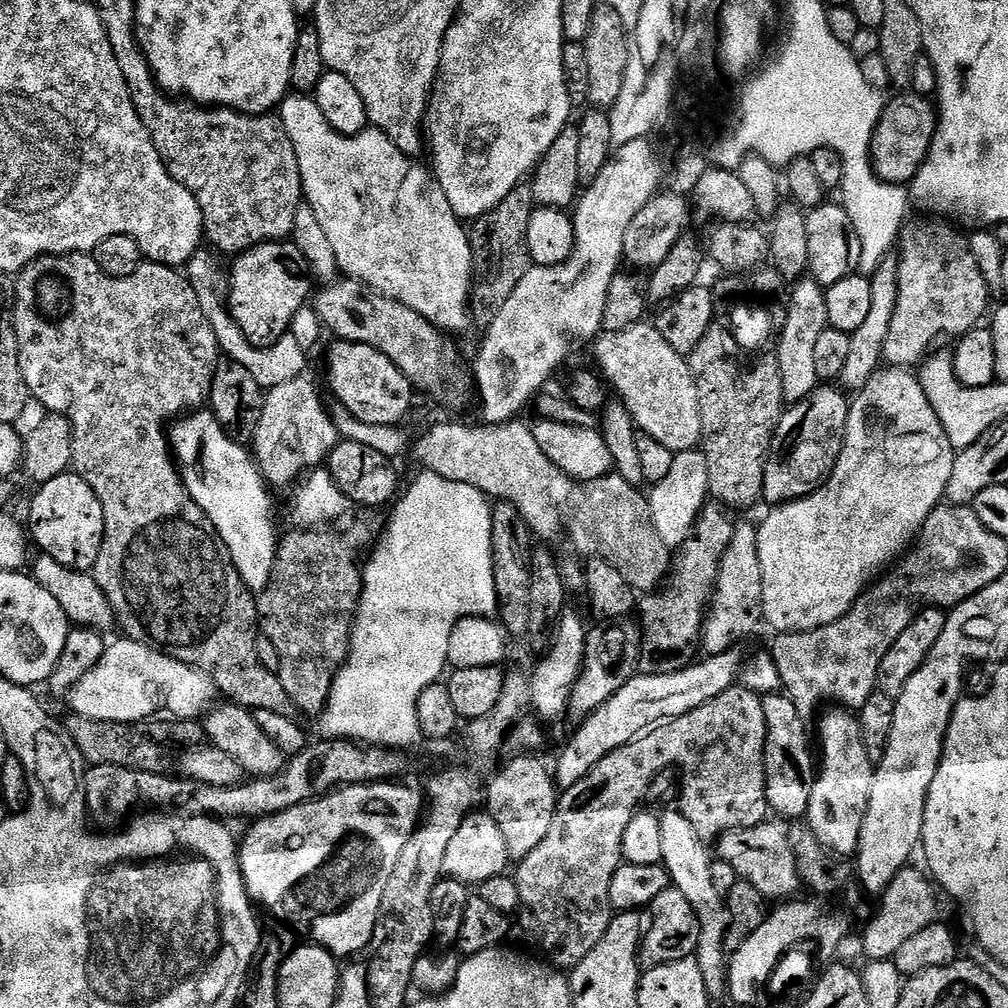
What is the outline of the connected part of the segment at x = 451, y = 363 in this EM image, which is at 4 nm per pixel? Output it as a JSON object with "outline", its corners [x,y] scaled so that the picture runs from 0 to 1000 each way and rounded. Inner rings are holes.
{"outline":[[[334,276],[318,286],[321,287],[318,290],[316,287],[312,294],[313,313],[330,329],[333,337],[371,343],[371,347],[383,351],[383,355],[403,371],[410,386],[417,388],[418,385],[429,393],[440,393],[448,405],[462,400],[464,392],[469,392],[470,373],[465,362],[463,365],[451,343],[444,341],[445,334],[432,321],[419,315],[419,312],[354,278]]]}

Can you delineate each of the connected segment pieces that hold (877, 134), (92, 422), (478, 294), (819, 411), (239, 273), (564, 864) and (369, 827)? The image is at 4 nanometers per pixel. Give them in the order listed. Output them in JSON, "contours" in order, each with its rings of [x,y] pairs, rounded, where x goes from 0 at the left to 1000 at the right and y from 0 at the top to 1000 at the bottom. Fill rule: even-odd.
{"contours":[[[[889,93],[886,99],[882,98],[877,105],[877,112],[873,114],[871,125],[865,134],[865,170],[880,183],[904,184],[905,178],[911,173],[911,169],[921,159],[921,150],[925,144],[925,138],[929,132],[930,108],[924,98],[916,99],[913,95],[901,95],[905,93]]],[[[65,250],[63,254],[39,254],[37,258],[32,258],[18,271],[14,281],[16,297],[12,303],[12,314],[18,335],[22,371],[26,375],[26,383],[31,396],[42,399],[42,403],[49,410],[64,413],[71,420],[71,464],[75,471],[91,483],[93,490],[101,498],[103,537],[101,546],[97,550],[97,558],[91,563],[89,570],[97,577],[97,581],[101,581],[101,589],[105,589],[109,597],[114,616],[123,622],[122,630],[127,633],[136,630],[136,615],[137,618],[143,619],[144,625],[147,626],[146,634],[154,642],[175,655],[185,657],[189,663],[205,667],[215,684],[221,689],[222,687],[226,689],[223,691],[229,697],[237,698],[239,702],[247,704],[272,704],[276,708],[293,711],[296,703],[291,698],[288,688],[284,688],[277,670],[264,665],[264,661],[260,661],[256,653],[254,632],[258,605],[255,592],[244,581],[244,577],[240,577],[228,554],[228,546],[224,546],[224,538],[220,538],[212,518],[204,514],[200,502],[196,502],[196,498],[192,498],[192,494],[187,488],[172,449],[169,447],[169,433],[165,426],[169,419],[176,415],[203,404],[204,398],[210,392],[210,376],[214,370],[214,363],[220,356],[218,344],[212,335],[212,327],[204,312],[200,312],[200,304],[196,304],[196,292],[192,292],[192,284],[188,280],[186,273],[182,269],[167,266],[163,262],[144,260],[133,272],[125,276],[113,276],[102,270],[95,257],[89,252]]],[[[517,185],[506,188],[490,208],[476,214],[467,223],[468,239],[468,292],[467,305],[476,313],[487,314],[492,307],[510,292],[510,284],[522,276],[524,267],[529,265],[526,248],[522,240],[522,228],[526,228],[526,212],[533,205],[528,195],[528,188]]],[[[812,383],[774,414],[758,467],[757,499],[762,502],[795,496],[814,484],[827,466],[839,431],[842,394],[829,383]]],[[[271,240],[247,246],[245,250],[237,251],[231,258],[234,259],[228,262],[226,280],[227,307],[230,314],[238,320],[238,325],[244,331],[244,335],[248,335],[248,339],[252,339],[257,345],[263,345],[291,328],[290,320],[293,319],[294,313],[301,308],[305,298],[307,301],[311,293],[312,278],[308,273],[304,252],[300,252],[300,248],[296,248],[296,244],[292,241]]],[[[727,681],[712,688],[712,692],[704,692],[704,696],[692,700],[692,704],[660,714],[627,737],[601,748],[601,752],[597,752],[597,756],[593,756],[593,760],[589,760],[577,776],[569,776],[569,780],[559,783],[552,796],[550,819],[546,819],[541,833],[511,858],[512,865],[510,861],[516,888],[514,910],[517,919],[524,921],[520,925],[521,931],[534,943],[541,944],[545,948],[541,949],[557,962],[570,960],[581,946],[585,946],[585,942],[589,942],[589,938],[593,938],[609,908],[603,895],[609,853],[599,849],[599,837],[606,833],[608,836],[609,831],[621,823],[625,809],[623,801],[637,794],[637,788],[642,787],[644,773],[659,762],[670,760],[673,763],[677,771],[674,801],[699,835],[709,834],[719,825],[759,816],[764,810],[758,767],[761,727],[757,693],[740,682]]],[[[374,776],[372,778],[346,778],[344,782],[335,782],[331,786],[325,787],[324,790],[317,790],[314,794],[309,794],[308,796],[304,796],[303,798],[297,798],[296,800],[292,800],[288,804],[284,804],[283,806],[277,806],[276,808],[272,808],[271,810],[264,810],[253,814],[254,817],[250,822],[247,823],[246,826],[243,827],[242,833],[237,834],[236,837],[236,848],[238,850],[238,862],[240,863],[240,867],[242,868],[242,878],[246,880],[246,887],[250,890],[251,894],[256,895],[257,900],[259,902],[267,901],[268,904],[271,905],[272,908],[275,909],[278,913],[283,913],[284,916],[287,917],[288,920],[291,921],[292,924],[295,925],[296,928],[302,929],[303,934],[309,935],[316,938],[316,940],[321,940],[325,944],[329,945],[330,948],[334,950],[342,950],[341,948],[349,948],[345,950],[353,950],[357,943],[360,942],[361,939],[364,938],[365,936],[368,938],[370,936],[369,928],[372,930],[375,925],[375,918],[379,912],[379,906],[377,900],[379,899],[379,887],[383,883],[383,874],[387,871],[387,867],[391,864],[391,859],[395,856],[395,851],[399,848],[399,841],[403,839],[403,835],[407,835],[407,831],[411,826],[413,826],[413,822],[417,820],[419,816],[419,811],[423,806],[423,794],[420,789],[417,790],[412,786],[409,782],[404,782],[401,778],[393,778],[397,776]]]]}

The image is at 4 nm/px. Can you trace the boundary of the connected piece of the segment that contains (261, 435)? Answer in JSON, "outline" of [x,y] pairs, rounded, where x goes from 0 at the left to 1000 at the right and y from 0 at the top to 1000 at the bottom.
{"outline":[[[303,371],[288,375],[288,379],[280,379],[280,383],[265,386],[262,394],[260,415],[256,419],[256,427],[252,431],[248,444],[254,459],[258,462],[258,469],[271,485],[282,484],[290,479],[293,481],[303,470],[318,463],[339,436],[332,419],[329,418],[326,402],[321,402],[321,397],[317,394],[317,385],[308,373]]]}

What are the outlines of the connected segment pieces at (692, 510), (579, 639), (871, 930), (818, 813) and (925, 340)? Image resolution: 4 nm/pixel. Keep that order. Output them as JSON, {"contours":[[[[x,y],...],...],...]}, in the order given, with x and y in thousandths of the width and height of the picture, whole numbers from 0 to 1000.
{"contours":[[[[687,445],[671,449],[668,463],[656,478],[646,483],[643,490],[647,521],[660,541],[672,544],[679,540],[698,501],[703,497],[703,466],[697,447]]],[[[562,605],[552,620],[551,630],[548,632],[548,638],[543,647],[539,649],[538,653],[532,655],[532,664],[526,667],[527,705],[533,706],[531,709],[537,715],[556,714],[559,710],[564,709],[563,697],[575,672],[575,667],[579,663],[579,650],[584,638],[585,632],[583,632],[582,625],[579,624],[578,613],[567,605]]],[[[908,859],[896,861],[872,890],[873,902],[870,903],[869,910],[857,921],[857,944],[862,953],[885,952],[906,927],[911,927],[911,923],[923,919],[930,912],[930,882],[926,874],[916,864],[914,865]]],[[[844,705],[821,706],[813,718],[813,734],[817,737],[817,751],[813,751],[810,778],[804,788],[800,820],[819,839],[821,844],[841,851],[848,846],[855,831],[855,815],[859,800],[863,800],[863,782],[867,780],[866,751],[857,739],[853,715]]],[[[929,216],[913,217],[917,218],[902,217],[894,225],[891,239],[891,296],[876,356],[878,362],[890,365],[916,361],[932,337],[944,339],[957,333],[975,318],[976,309],[977,313],[981,309],[982,284],[966,260],[957,231]]]]}

